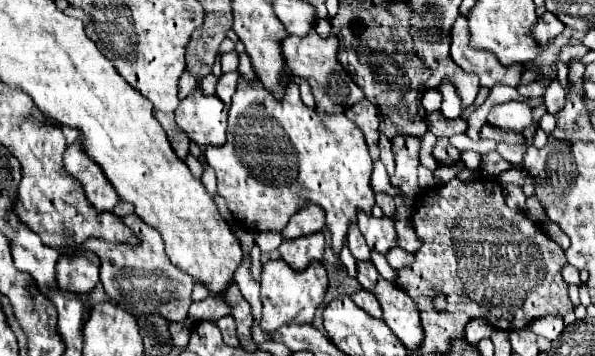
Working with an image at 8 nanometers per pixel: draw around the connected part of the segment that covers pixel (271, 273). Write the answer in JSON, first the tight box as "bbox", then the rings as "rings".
{"bbox":[261,259,327,333],"rings":[[[271,259],[261,271],[261,329],[265,333],[275,333],[285,323],[309,323],[315,317],[315,309],[323,301],[327,289],[327,273],[321,261],[311,263],[305,271],[291,269],[283,259]]]}

